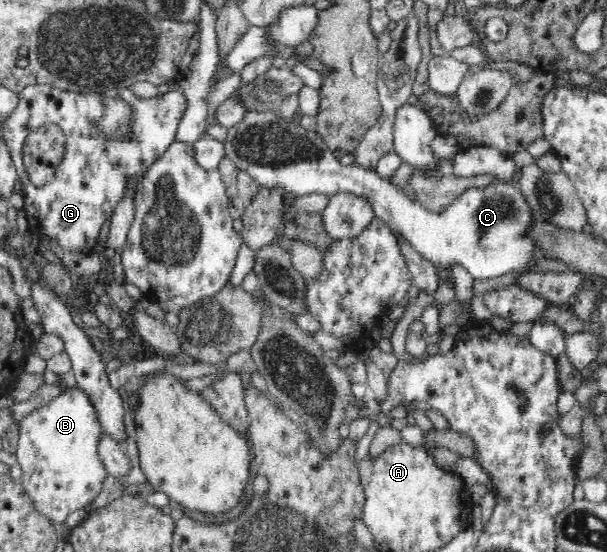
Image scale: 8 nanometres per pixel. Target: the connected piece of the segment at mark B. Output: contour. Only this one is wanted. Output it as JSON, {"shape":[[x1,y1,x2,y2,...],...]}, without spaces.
{"shape":[[78,386,66,387,62,394,53,398,46,406,26,415,19,423,19,440,16,449,17,464,22,470,22,488,34,503,35,510,55,524,64,525,66,518,75,510,82,510,94,500,109,475,102,459,98,457,98,442,104,433,98,424,98,411,90,403,90,398]]}

